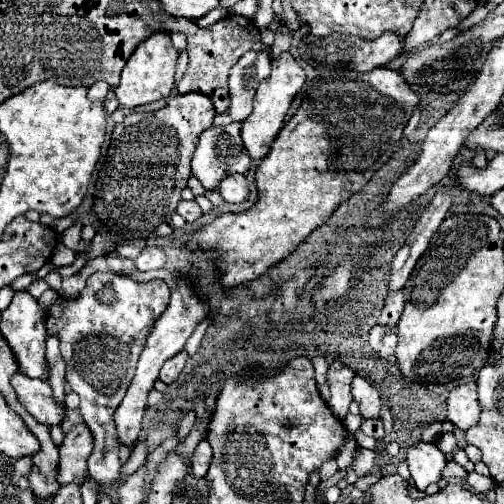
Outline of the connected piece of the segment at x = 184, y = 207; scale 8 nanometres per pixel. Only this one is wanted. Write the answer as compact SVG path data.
M181 200L179 206L177 206L177 212L187 220L187 222L195 222L201 218L201 208L195 200Z

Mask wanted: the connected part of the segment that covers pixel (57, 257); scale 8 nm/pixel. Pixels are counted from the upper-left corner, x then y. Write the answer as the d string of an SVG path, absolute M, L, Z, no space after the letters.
M59 244L59 246L55 248L53 256L51 256L51 264L55 264L55 266L67 266L67 264L71 264L73 260L75 260L73 250L65 248L63 244Z

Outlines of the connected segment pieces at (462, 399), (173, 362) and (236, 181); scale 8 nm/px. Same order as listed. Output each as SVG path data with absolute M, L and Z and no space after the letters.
M467 382L453 388L447 396L447 420L453 422L461 430L469 430L479 420L479 400L477 400L477 384Z
M183 350L183 352L179 352L177 356L169 358L169 360L163 364L163 368L161 368L161 376L159 376L159 380L161 380L161 382L165 382L165 384L175 382L175 380L177 380L177 376L181 374L183 366L185 366L185 360L187 360L187 352L185 352L185 350Z
M241 174L227 176L227 178L221 182L219 194L225 198L225 202L231 202L231 204L245 202L245 200L249 198L249 182L247 182L247 178L241 176Z

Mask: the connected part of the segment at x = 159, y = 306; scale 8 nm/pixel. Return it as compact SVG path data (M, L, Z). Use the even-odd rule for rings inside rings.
M95 272L89 276L87 286L77 296L73 296L73 298L57 296L53 306L47 312L45 328L49 334L57 336L57 340L59 340L61 356L67 364L65 378L67 378L71 390L79 394L81 416L83 416L85 424L91 428L93 438L95 438L95 448L93 448L93 454L89 456L89 476L99 480L103 486L115 486L121 480L121 476L119 476L121 462L117 458L119 446L117 446L117 438L115 438L113 414L125 396L129 382L133 380L135 366L137 366L139 354L145 346L145 340L147 340L155 320L165 312L167 304L169 304L169 288L163 280L153 280L153 282L143 284L143 282L131 280L129 276L121 276L121 274L113 274L113 272ZM103 288L111 288L115 292L115 302L101 304L97 300L97 292Z

